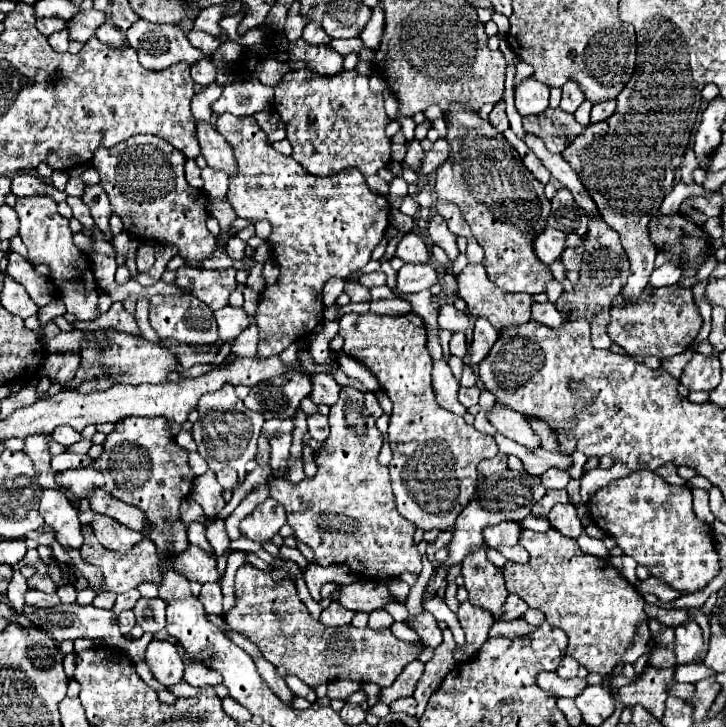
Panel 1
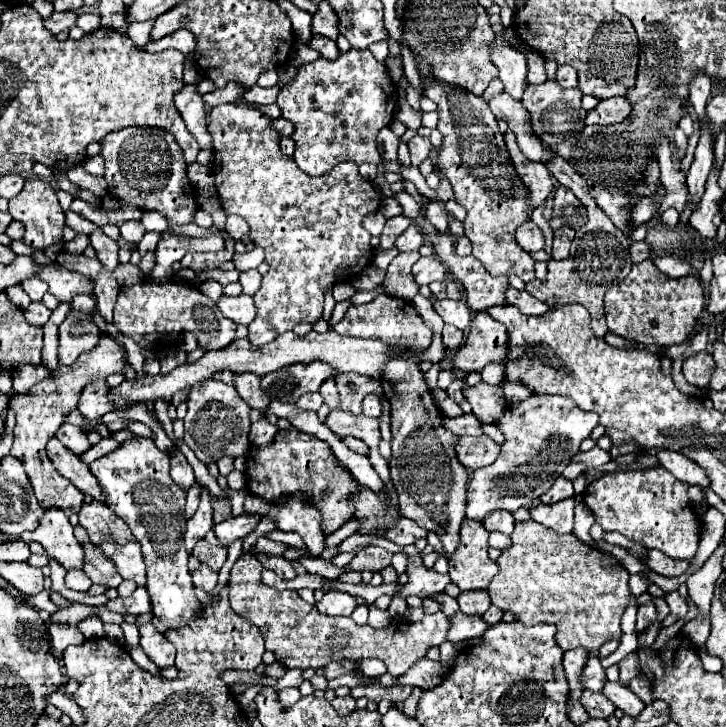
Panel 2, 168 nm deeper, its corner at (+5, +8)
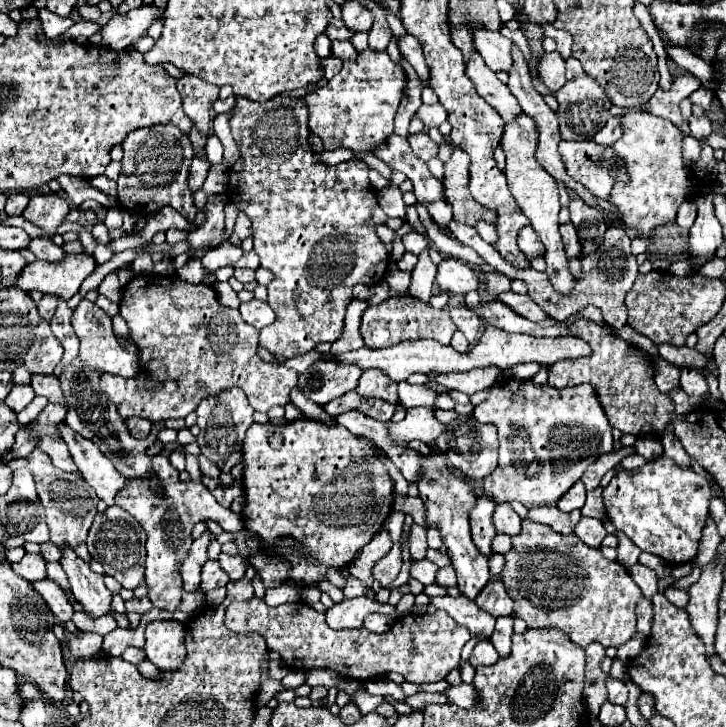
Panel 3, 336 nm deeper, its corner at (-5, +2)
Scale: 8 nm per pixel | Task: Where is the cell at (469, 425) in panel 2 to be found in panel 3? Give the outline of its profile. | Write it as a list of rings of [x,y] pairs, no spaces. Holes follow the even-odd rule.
[[[410,408],[402,422],[388,424],[390,430],[394,430],[394,438],[426,438],[426,444],[432,444],[442,430],[442,424],[434,418],[432,408]]]

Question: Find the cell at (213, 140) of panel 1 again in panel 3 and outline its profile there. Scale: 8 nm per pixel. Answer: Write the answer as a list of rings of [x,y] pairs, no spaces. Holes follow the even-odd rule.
[[[194,76],[178,78],[176,86],[182,94],[182,108],[186,116],[198,126],[202,134],[208,134],[212,122],[212,104],[218,100],[220,88]]]

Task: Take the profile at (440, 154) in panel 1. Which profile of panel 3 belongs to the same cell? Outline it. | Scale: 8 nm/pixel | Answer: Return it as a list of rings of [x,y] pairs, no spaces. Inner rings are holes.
[[[418,132],[418,134],[410,134],[408,136],[408,142],[414,150],[414,154],[418,158],[422,158],[424,162],[428,162],[432,156],[438,154],[438,144],[430,140],[430,136],[426,132]]]

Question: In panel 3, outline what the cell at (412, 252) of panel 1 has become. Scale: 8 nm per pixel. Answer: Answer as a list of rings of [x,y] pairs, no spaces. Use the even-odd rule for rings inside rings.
[[[408,232],[408,234],[402,238],[402,242],[404,242],[406,250],[412,252],[412,254],[420,254],[420,252],[426,248],[426,244],[428,244],[428,240],[426,240],[422,234],[418,234],[418,232]]]

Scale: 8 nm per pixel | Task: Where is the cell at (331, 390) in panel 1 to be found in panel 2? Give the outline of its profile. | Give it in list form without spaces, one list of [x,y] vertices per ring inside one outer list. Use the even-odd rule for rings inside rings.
[[[330,376],[328,380],[324,380],[324,384],[320,386],[320,394],[324,398],[324,404],[330,410],[338,408],[338,390],[336,390],[336,384],[334,384],[334,376]]]

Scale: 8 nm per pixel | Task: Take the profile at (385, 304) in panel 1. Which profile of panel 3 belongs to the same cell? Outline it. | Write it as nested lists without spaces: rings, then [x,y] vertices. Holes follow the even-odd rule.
[[[429,246],[418,256],[418,264],[412,270],[412,282],[410,282],[410,296],[428,302],[432,292],[434,292],[434,276],[436,276],[436,266],[430,260]]]

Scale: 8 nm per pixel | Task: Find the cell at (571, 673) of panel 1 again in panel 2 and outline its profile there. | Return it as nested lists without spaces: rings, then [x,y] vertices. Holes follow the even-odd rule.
[[[576,648],[576,650],[568,650],[564,652],[564,658],[562,658],[562,666],[564,666],[564,672],[566,672],[566,678],[570,682],[570,700],[578,700],[578,676],[580,676],[580,668],[584,668],[586,664],[586,658],[588,658],[588,652],[584,652],[582,648]]]

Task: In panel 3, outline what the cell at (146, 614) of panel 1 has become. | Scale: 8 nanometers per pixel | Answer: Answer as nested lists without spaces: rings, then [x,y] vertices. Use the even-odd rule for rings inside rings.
[[[144,596],[144,598],[132,598],[132,600],[126,602],[126,610],[128,610],[128,614],[130,614],[130,612],[146,614],[148,610],[152,610],[152,602],[150,602],[148,596]]]

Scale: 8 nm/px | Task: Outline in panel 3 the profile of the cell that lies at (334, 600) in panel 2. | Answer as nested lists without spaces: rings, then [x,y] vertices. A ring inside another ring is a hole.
[[[358,596],[358,598],[350,598],[344,600],[340,604],[334,604],[330,610],[326,610],[326,622],[334,628],[334,630],[342,630],[342,628],[362,628],[362,622],[368,614],[372,612],[382,612],[382,614],[390,614],[396,616],[394,606],[386,604],[380,606],[376,600],[368,598],[368,596]]]

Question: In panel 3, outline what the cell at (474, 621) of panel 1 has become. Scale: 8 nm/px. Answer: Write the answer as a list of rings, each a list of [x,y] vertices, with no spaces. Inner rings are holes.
[[[492,578],[484,590],[478,594],[478,598],[474,600],[476,606],[480,606],[482,610],[490,612],[494,618],[500,616],[512,616],[514,614],[514,602],[512,598],[506,594],[504,584],[500,578]]]

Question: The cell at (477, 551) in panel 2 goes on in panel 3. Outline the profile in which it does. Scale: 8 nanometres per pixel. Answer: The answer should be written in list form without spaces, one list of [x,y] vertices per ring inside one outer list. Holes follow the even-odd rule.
[[[478,498],[476,506],[470,512],[470,528],[472,528],[472,540],[482,550],[482,554],[490,556],[490,542],[496,534],[494,524],[492,524],[492,514],[494,514],[494,502],[490,498]]]

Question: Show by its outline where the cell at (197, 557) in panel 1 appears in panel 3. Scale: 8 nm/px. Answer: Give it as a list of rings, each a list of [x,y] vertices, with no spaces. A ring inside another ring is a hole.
[[[220,554],[220,566],[222,570],[230,576],[230,580],[240,580],[244,574],[246,574],[246,568],[250,566],[250,562],[246,558],[242,558],[240,554],[236,556],[228,556],[228,554]]]

